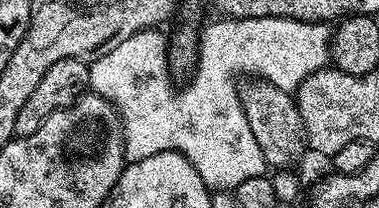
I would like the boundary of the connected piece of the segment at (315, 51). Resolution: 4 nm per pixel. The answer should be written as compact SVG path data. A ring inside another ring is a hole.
M261 16L260 18L224 18L220 17L219 22L211 22L198 35L199 39L199 56L198 63L193 73L190 75L191 83L184 90L175 91L175 86L171 83L173 71L167 63L167 47L169 45L168 35L159 28L150 30L138 30L137 33L129 40L125 40L125 44L120 44L118 48L113 48L113 52L109 52L105 56L94 59L90 63L91 68L91 84L90 89L101 95L105 100L109 100L115 105L119 111L119 118L123 121L123 139L125 140L125 159L127 162L140 162L145 160L145 156L153 156L157 152L165 152L166 150L176 150L179 154L184 154L189 160L189 164L193 164L193 168L197 168L197 172L201 176L201 180L212 192L231 192L236 186L245 184L245 180L253 180L253 176L264 176L268 173L269 167L265 156L261 156L261 148L257 148L257 140L253 140L253 132L249 132L249 120L245 120L245 112L243 106L239 103L240 87L235 86L235 77L238 74L251 74L252 79L262 80L273 84L277 88L288 92L298 91L299 85L310 76L313 72L324 69L331 60L331 36L332 27L325 22L302 22L296 18L278 18L277 16Z

